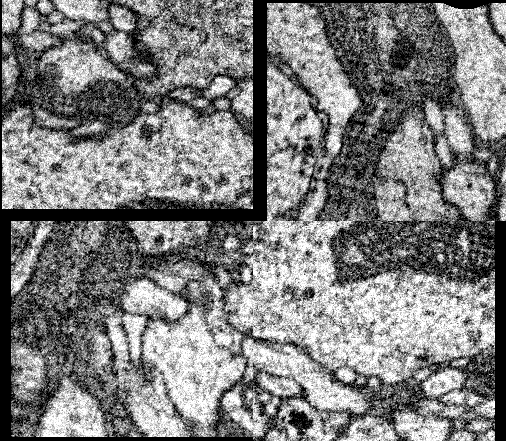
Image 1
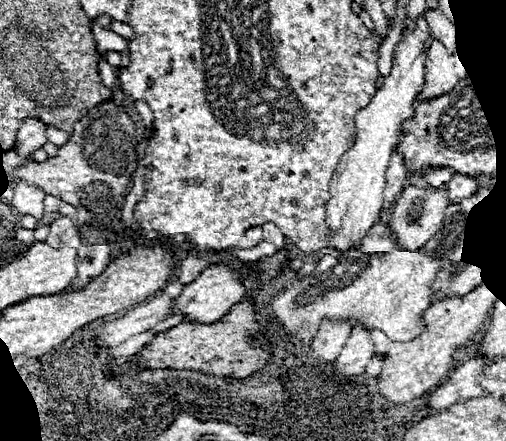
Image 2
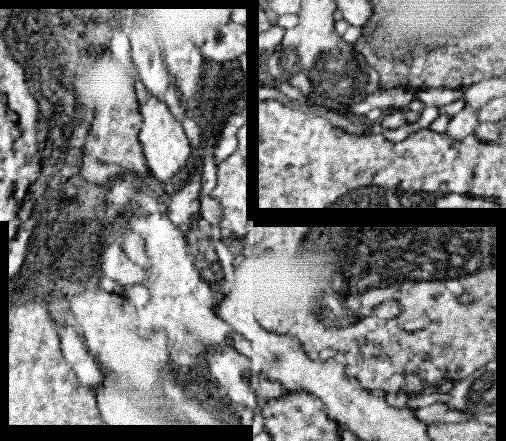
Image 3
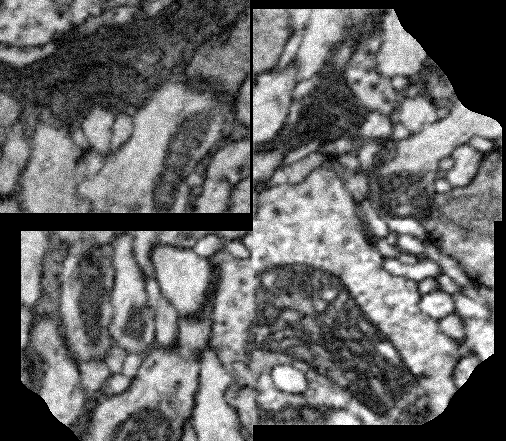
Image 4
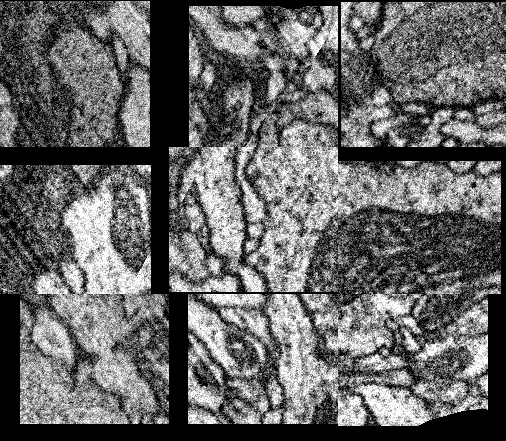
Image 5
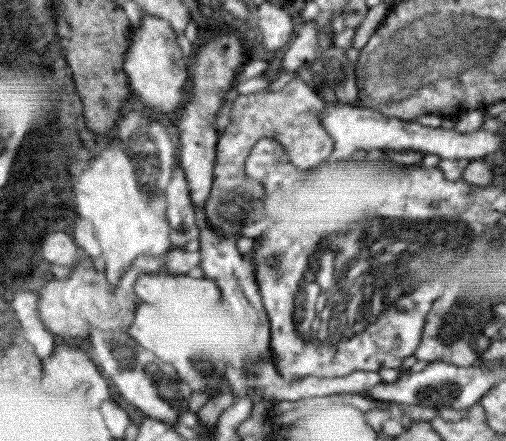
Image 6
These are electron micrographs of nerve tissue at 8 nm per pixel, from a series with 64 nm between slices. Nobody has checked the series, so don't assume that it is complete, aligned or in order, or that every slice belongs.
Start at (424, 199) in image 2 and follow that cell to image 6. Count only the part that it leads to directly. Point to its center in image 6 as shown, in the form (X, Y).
(202, 365)

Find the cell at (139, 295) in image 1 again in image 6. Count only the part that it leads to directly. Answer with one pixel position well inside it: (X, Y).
(58, 247)

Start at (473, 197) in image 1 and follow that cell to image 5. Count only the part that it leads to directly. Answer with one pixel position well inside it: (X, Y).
(144, 118)

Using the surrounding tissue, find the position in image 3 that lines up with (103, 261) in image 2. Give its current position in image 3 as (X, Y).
(218, 56)

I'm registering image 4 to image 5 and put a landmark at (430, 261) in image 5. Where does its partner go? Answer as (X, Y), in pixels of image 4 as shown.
(337, 354)

